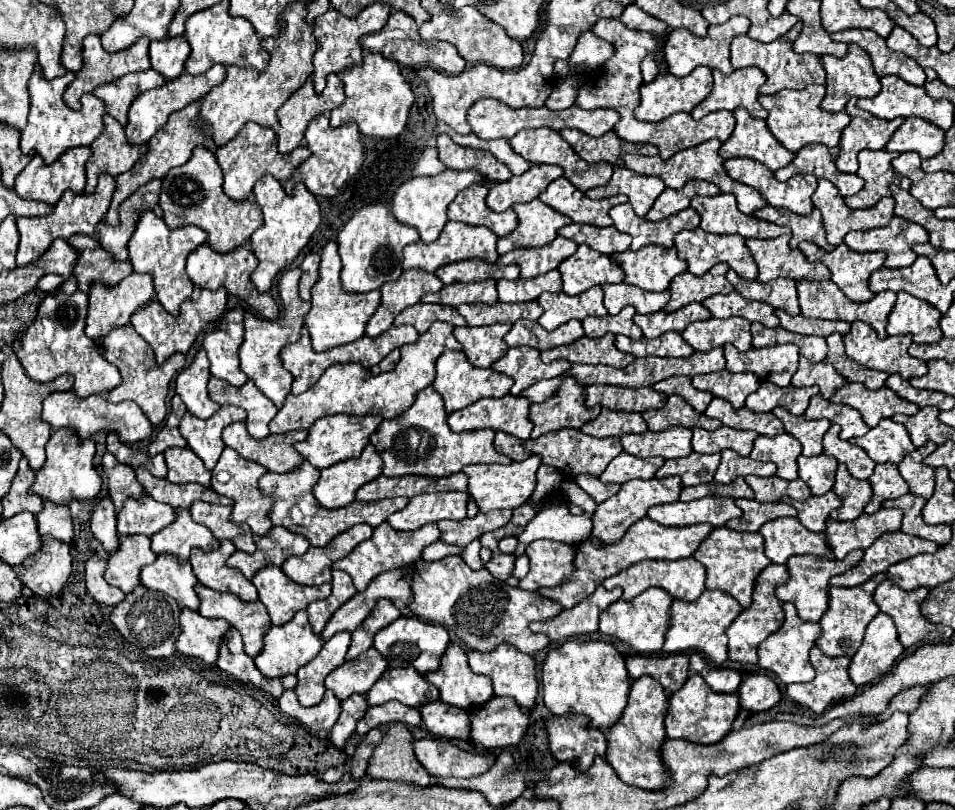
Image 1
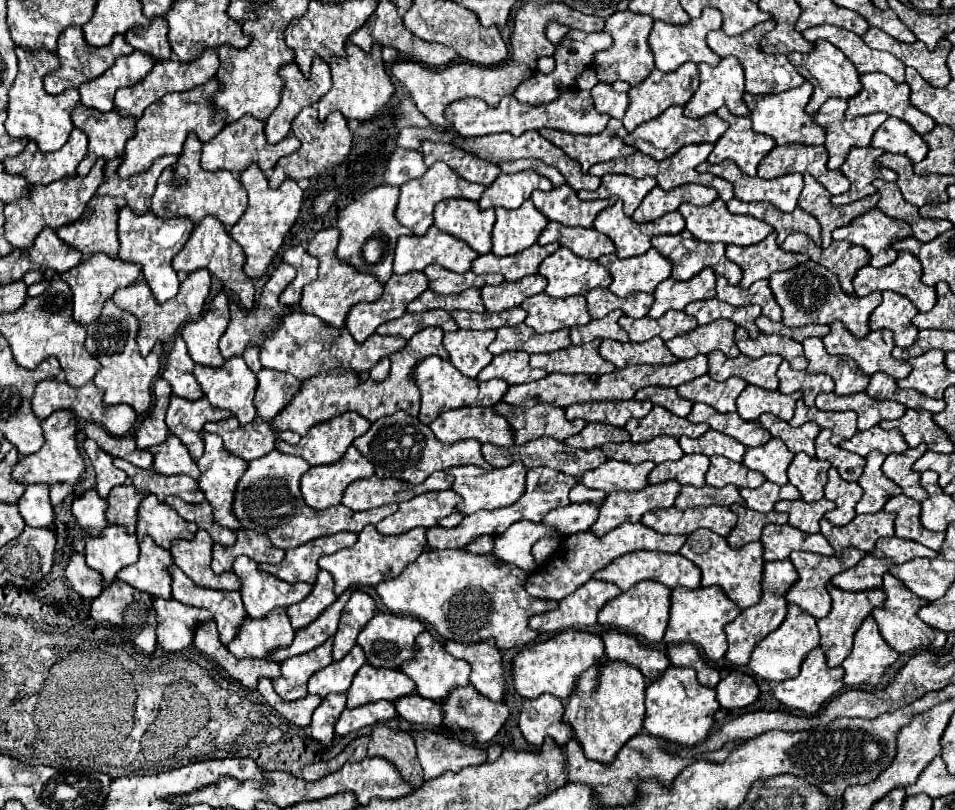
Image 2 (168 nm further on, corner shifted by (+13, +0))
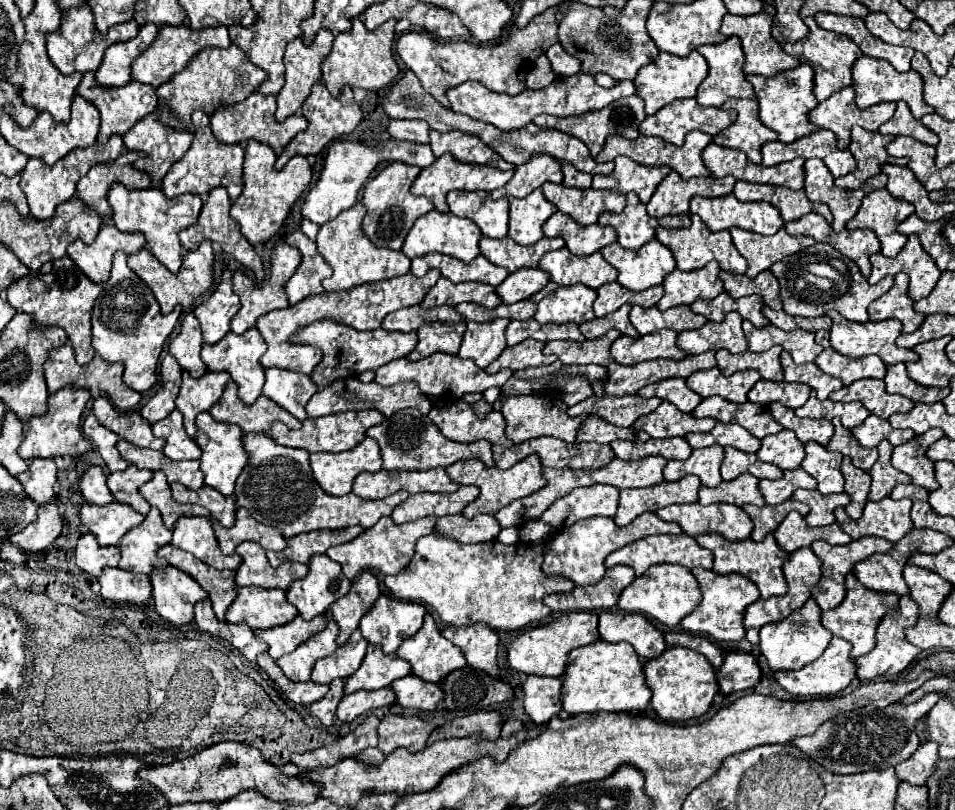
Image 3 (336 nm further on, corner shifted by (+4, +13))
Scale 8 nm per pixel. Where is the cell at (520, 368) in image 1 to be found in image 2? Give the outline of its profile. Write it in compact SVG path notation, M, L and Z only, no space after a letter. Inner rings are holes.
M507 351L497 357L477 375L479 381L489 381L489 379L503 379L509 385L519 385L519 383L531 383L547 373L541 369L531 369L529 367L529 353L525 351Z

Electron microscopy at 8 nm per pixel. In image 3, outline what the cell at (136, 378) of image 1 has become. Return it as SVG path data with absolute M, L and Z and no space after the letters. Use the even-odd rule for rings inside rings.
M116 252L110 280L102 286L102 294L92 310L92 346L106 362L124 364L124 384L136 392L146 392L156 384L156 364L162 346L174 330L180 308L168 316L160 314L160 306L150 288L126 266L126 254Z

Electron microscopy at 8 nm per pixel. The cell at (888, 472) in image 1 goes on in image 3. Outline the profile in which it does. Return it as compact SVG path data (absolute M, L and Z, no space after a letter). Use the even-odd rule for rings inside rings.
M884 440L882 444L878 444L878 452L880 452L880 456L870 470L870 476L872 476L872 488L870 488L870 494L868 494L870 502L878 502L882 498L890 496L890 492L896 484L912 482L912 478L908 474L896 470L890 464L890 454L892 454L892 444L890 442Z

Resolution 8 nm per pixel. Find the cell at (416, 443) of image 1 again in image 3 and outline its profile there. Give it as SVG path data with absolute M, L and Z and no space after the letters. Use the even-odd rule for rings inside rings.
M406 408L396 412L396 416L386 418L382 424L372 426L366 432L370 438L374 438L382 452L382 468L386 470L430 470L430 468L446 468L462 458L480 458L486 466L494 466L492 460L492 444L488 440L476 440L472 444L456 444L448 440L440 430L434 428L432 420L428 416L420 414L416 408Z

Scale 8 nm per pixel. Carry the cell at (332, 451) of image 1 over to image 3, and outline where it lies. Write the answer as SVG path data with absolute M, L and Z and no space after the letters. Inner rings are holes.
M360 410L360 412L342 412L342 414L330 414L324 418L306 418L300 430L290 430L282 422L276 422L270 430L268 436L274 438L282 446L296 446L304 448L308 452L344 452L354 448L358 442L366 438L366 430L380 424L384 420L382 412L376 410Z

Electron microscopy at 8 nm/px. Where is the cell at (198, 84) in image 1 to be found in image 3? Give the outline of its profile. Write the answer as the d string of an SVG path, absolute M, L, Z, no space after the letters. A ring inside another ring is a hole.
M162 26L158 32L158 38L152 42L152 46L132 62L132 80L150 84L152 88L158 88L174 78L174 74L182 72L190 60L202 52L204 48L228 48L232 44L228 30L224 26L220 28L204 28L204 32L192 32L186 26Z

